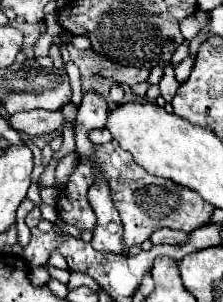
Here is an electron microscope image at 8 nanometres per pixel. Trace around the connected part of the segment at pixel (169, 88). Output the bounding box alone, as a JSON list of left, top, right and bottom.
[159,65,179,101]

